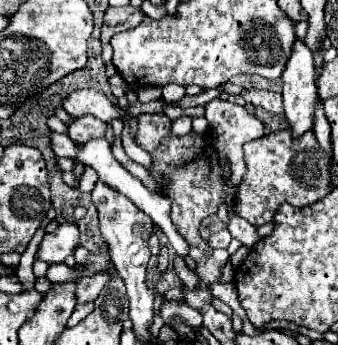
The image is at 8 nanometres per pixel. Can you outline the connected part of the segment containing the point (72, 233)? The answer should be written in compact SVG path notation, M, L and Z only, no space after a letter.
M60 223L54 233L46 233L36 259L44 259L48 263L64 263L68 255L74 253L74 249L80 245L80 229L74 223Z

